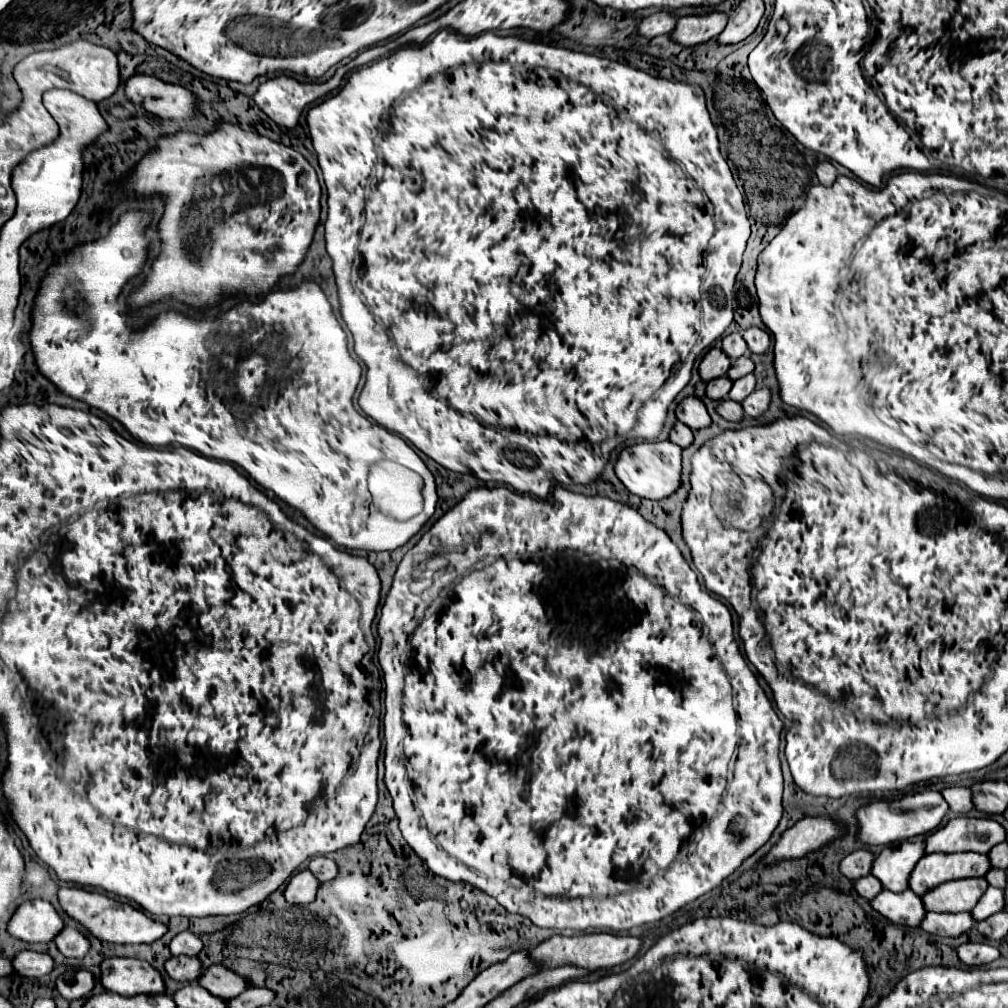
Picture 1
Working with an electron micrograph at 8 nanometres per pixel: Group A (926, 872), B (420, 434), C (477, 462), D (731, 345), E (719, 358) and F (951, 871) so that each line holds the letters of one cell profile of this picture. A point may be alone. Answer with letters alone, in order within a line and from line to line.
A F
B C
D
E

